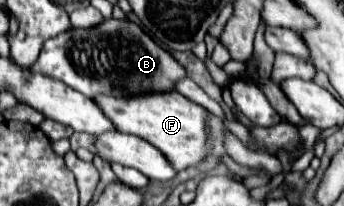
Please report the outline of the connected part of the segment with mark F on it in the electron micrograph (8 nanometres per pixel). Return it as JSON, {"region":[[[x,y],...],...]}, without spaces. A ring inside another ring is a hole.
{"region":[[[177,91],[171,93],[149,93],[147,97],[93,97],[95,103],[99,103],[99,109],[111,117],[111,123],[121,133],[137,135],[145,141],[149,141],[153,147],[157,147],[167,161],[171,161],[171,167],[185,169],[189,165],[199,163],[205,153],[211,149],[209,129],[207,129],[207,117],[209,113],[183,97]]]}

